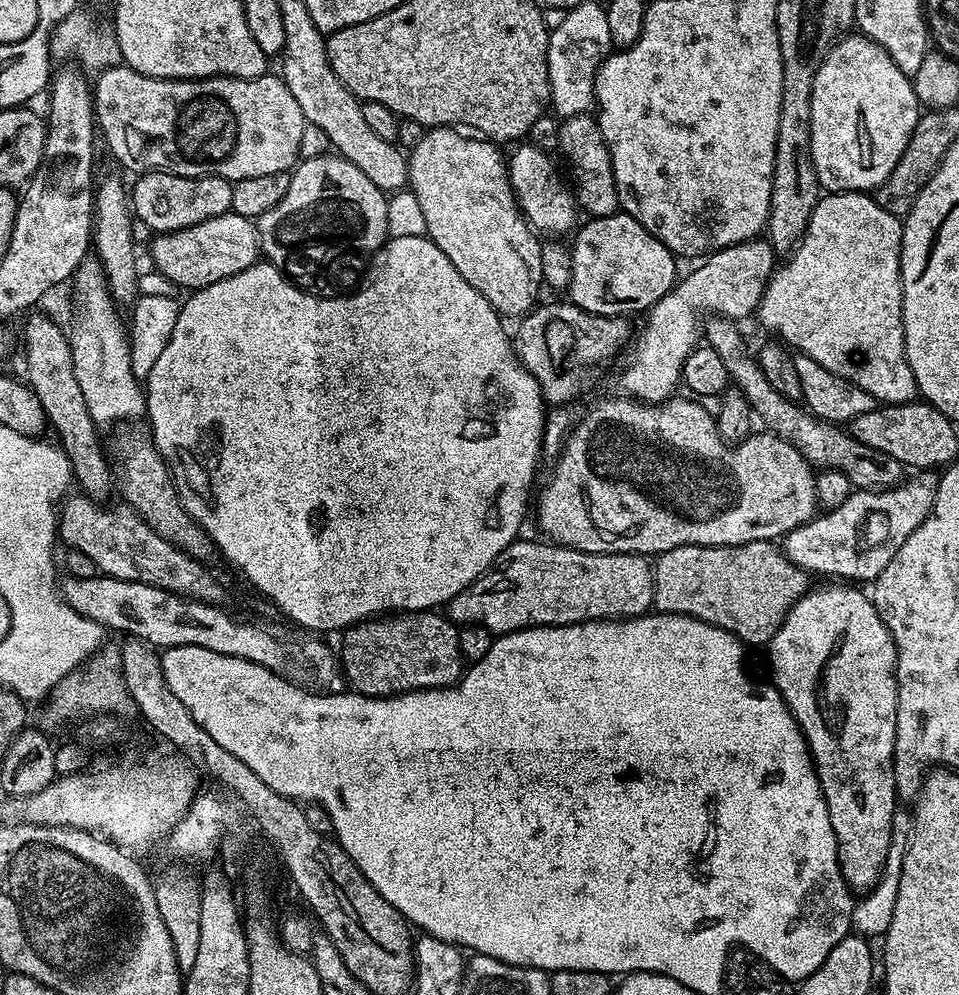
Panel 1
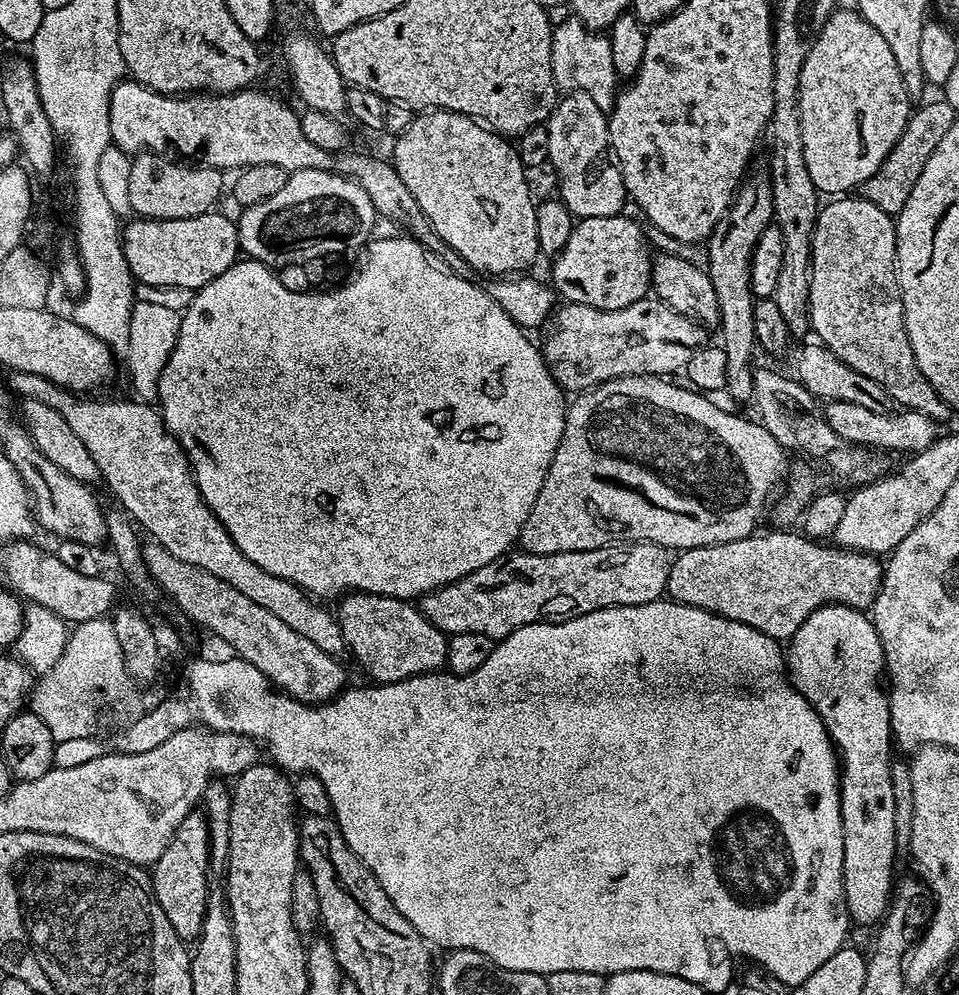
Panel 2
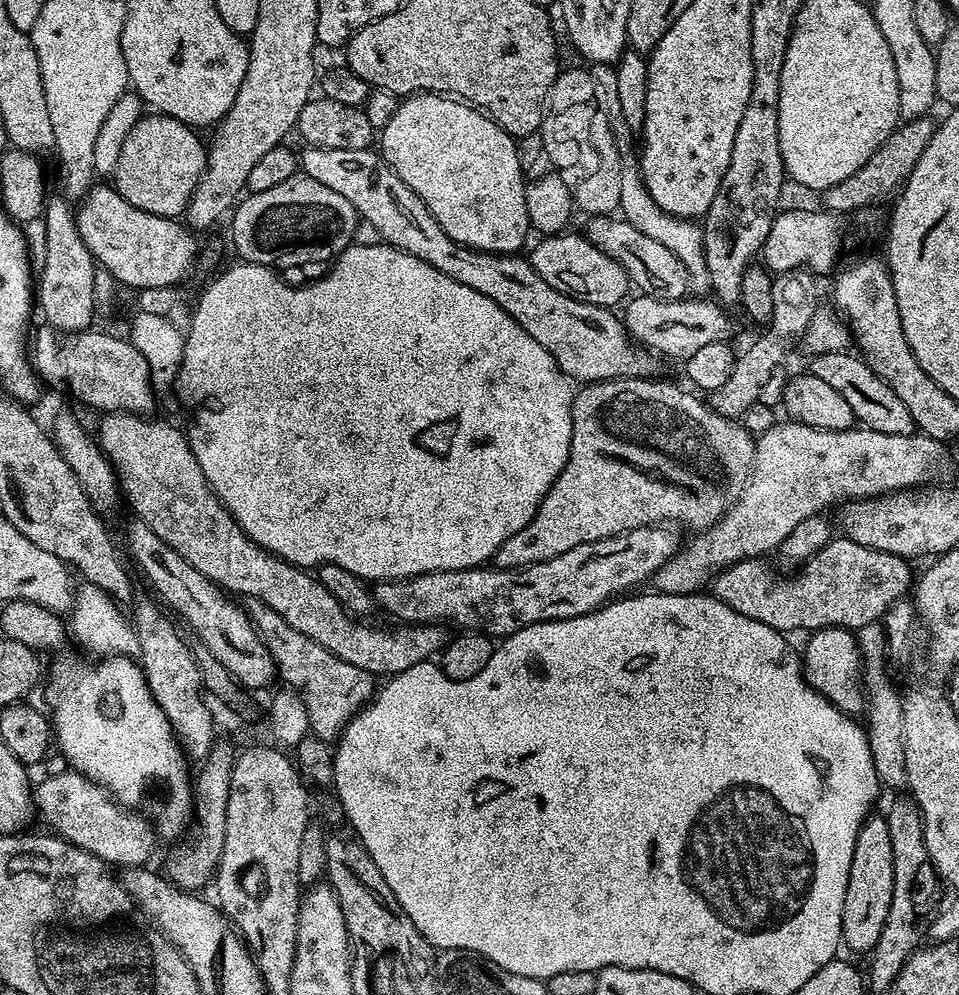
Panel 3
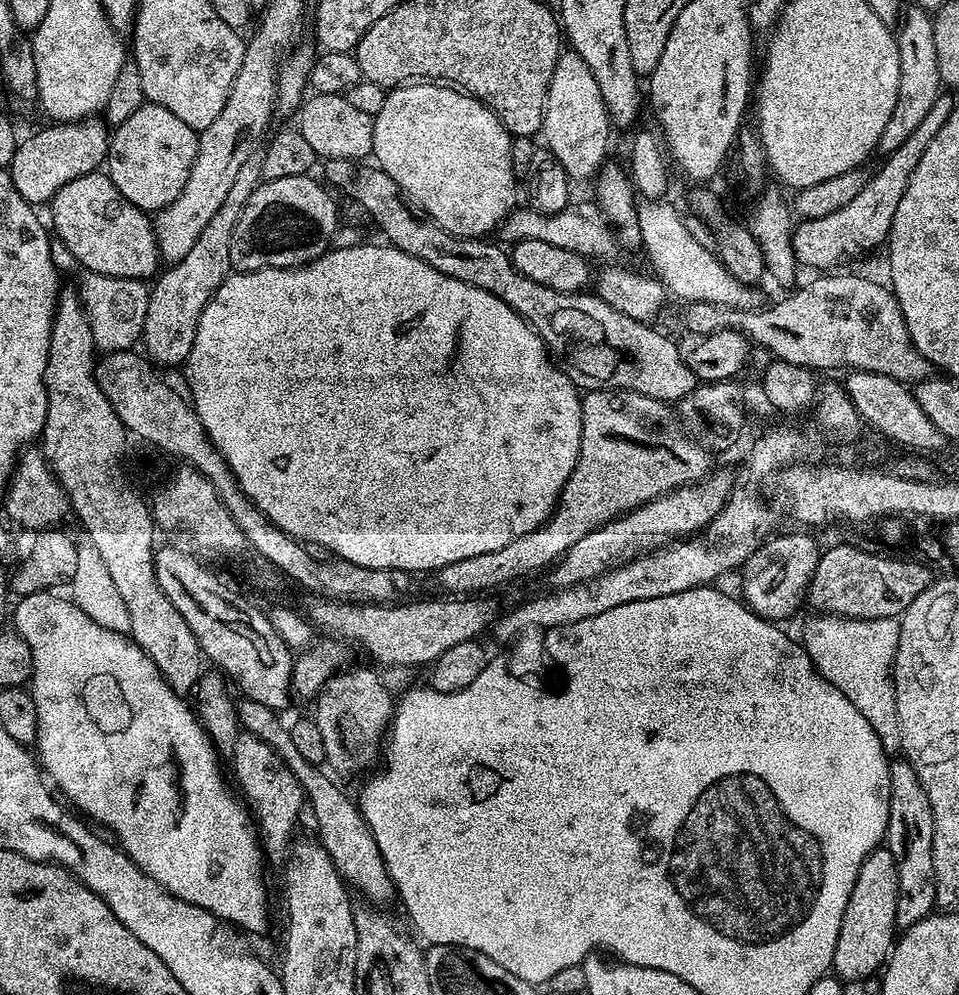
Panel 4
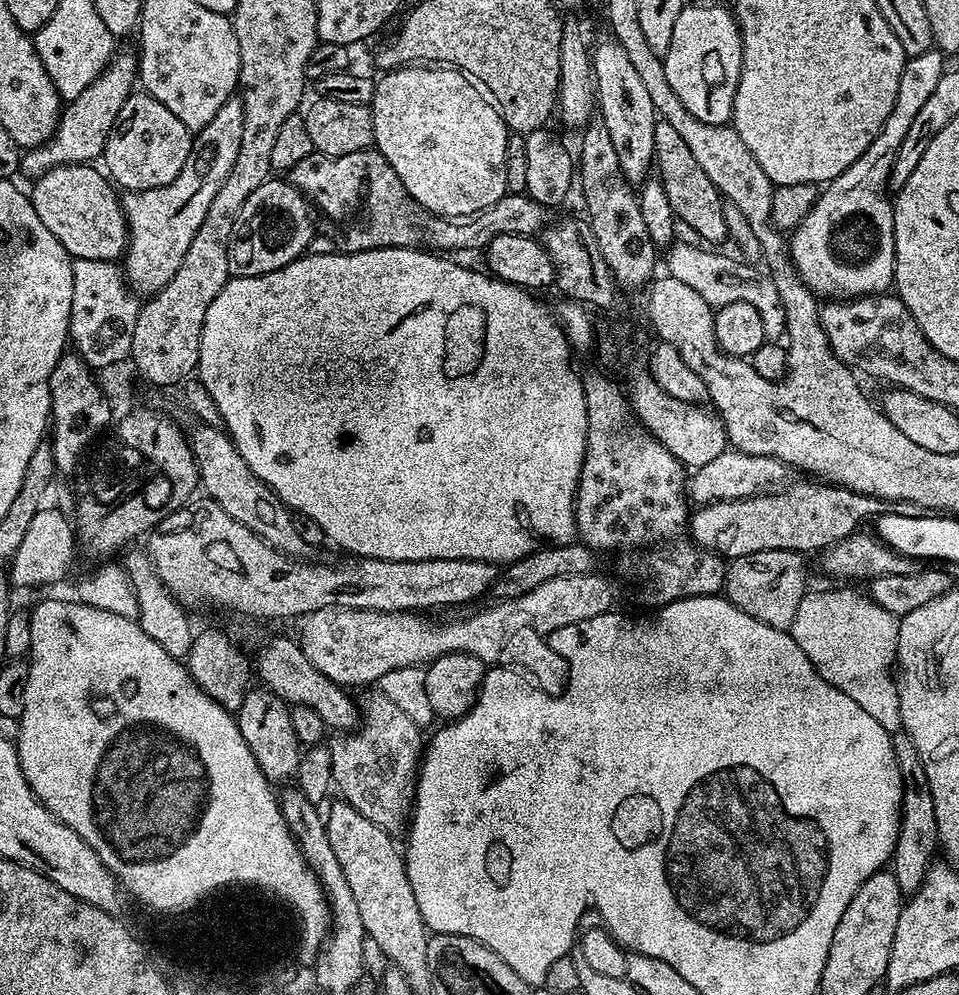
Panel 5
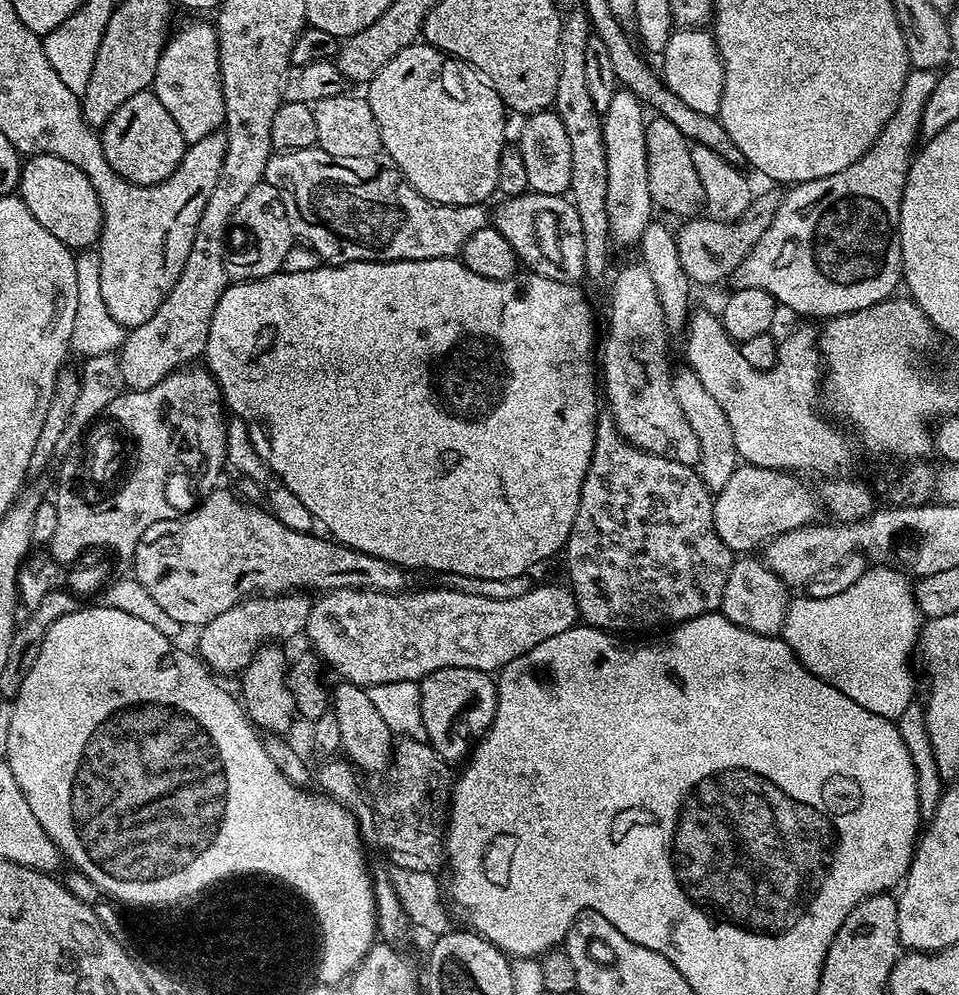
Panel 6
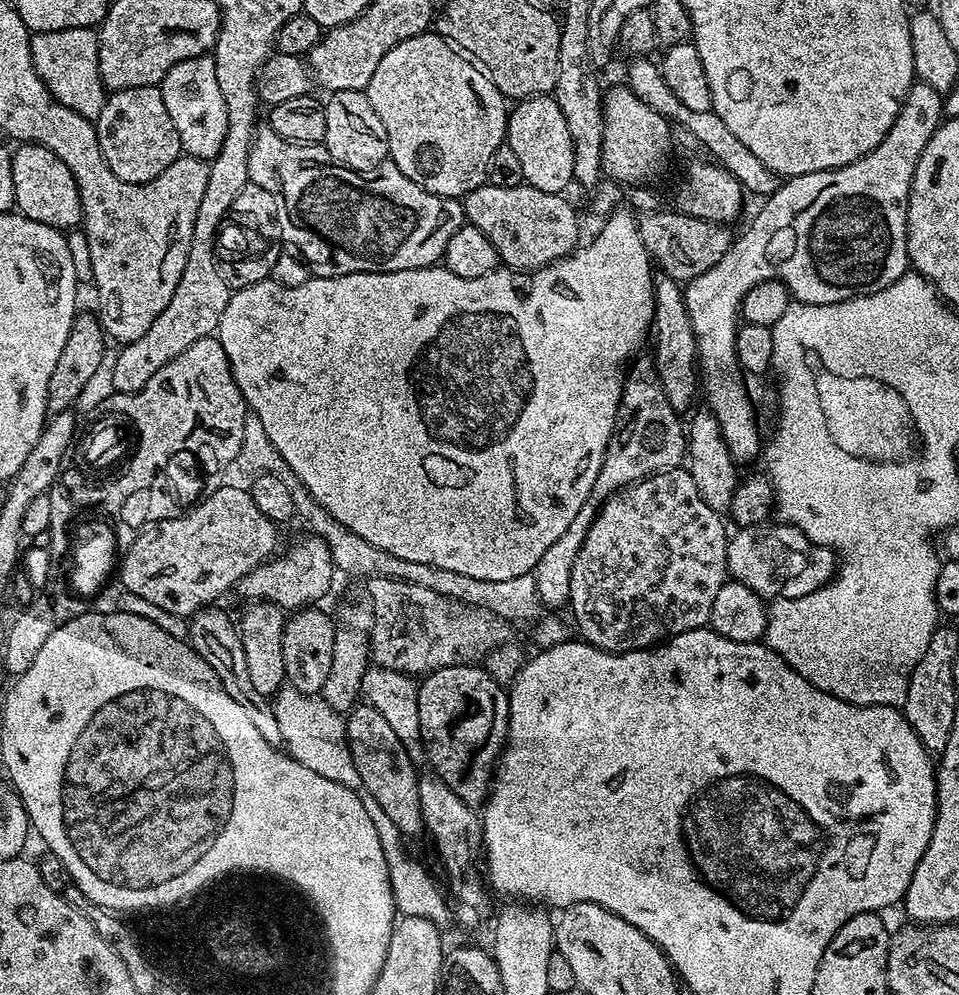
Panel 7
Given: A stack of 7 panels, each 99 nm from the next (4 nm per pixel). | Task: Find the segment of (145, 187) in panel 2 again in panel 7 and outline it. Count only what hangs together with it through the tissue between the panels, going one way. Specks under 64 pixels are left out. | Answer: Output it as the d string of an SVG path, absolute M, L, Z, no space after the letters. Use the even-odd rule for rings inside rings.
M142 86L111 93L94 123L102 158L106 158L106 166L110 166L122 182L150 182L182 155L178 130L174 130L174 122L170 122L159 87Z

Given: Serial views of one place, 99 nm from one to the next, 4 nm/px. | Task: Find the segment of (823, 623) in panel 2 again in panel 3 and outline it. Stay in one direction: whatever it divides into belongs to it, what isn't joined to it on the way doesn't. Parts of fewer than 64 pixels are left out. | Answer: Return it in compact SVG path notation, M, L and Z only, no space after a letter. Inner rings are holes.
M817 628L811 633L808 645L802 648L802 667L808 685L818 690L834 706L849 714L863 713L866 708L866 692L862 687L862 653L859 639L847 628ZM869 815L860 828L858 842L854 842L854 862L850 862L850 874L846 882L846 902L842 902L842 944L845 949L853 948L856 952L871 953L872 947L878 942L878 934L882 934L882 926L886 926L886 914L890 914L890 902L894 894L894 850L890 850L890 826L883 815Z

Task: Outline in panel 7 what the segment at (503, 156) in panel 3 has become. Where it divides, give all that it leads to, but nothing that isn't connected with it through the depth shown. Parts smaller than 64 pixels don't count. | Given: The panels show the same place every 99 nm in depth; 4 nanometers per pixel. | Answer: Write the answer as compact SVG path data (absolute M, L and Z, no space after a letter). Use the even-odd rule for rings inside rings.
M429 30L414 38L406 38L406 42L398 42L398 46L394 46L394 50L390 50L390 54L386 54L386 58L382 58L382 62L378 62L378 70L374 70L374 78L370 78L366 91L370 98L370 106L374 106L378 118L382 118L382 126L386 126L388 155L396 163L398 170L402 170L402 174L406 174L406 178L410 178L410 182L418 182L418 186L422 186L425 192L430 194L463 198L474 190L478 190L478 186L482 186L489 179L489 168L492 167L495 151L498 150L500 144L505 143L508 134L510 104L500 93L498 86L494 86L488 73L459 48L449 44L443 36Z

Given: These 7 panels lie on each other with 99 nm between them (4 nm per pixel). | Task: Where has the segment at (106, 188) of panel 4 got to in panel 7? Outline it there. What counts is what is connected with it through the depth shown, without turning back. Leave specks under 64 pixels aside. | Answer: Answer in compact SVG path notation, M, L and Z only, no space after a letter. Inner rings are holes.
M21 143L13 151L12 166L15 211L21 216L61 230L75 229L81 223L80 195L74 182L74 174L70 174L66 162L62 162L62 158L54 154L54 150L46 150L46 146L41 144Z

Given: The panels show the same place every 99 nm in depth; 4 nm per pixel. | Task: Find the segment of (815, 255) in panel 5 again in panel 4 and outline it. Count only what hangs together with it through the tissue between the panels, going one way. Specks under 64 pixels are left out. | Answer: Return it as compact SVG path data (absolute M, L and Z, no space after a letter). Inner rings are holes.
M915 6L905 7L902 12L902 23L895 33L898 46L898 102L894 102L894 114L890 114L890 122L886 122L886 130L882 130L879 151L887 154L898 150L910 133L926 118L930 106L942 95L942 85L938 74L938 61L934 50L933 17Z

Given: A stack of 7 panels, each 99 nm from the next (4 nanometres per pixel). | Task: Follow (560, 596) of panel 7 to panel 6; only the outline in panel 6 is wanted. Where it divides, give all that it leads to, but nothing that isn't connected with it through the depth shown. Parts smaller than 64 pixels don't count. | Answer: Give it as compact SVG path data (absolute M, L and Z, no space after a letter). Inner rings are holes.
M635 262L636 264L628 264L624 269L621 270L620 273L616 276L616 281L612 284L612 306L608 310L608 338L603 339L602 348L604 344L604 372L602 368L602 392L608 395L608 406L610 409L610 415L616 424L616 428L619 432L624 435L624 438L634 445L636 448L641 448L643 452L653 452L654 454L658 454L659 456L669 456L674 462L682 462L683 464L691 464L693 466L699 465L700 462L700 450L698 448L698 434L694 434L694 430L690 430L690 422L686 422L686 414L682 414L682 406L678 406L678 402L674 399L674 390L672 389L672 372L670 371L670 367L668 368L668 339L670 339L670 334L668 330L664 326L664 319L662 318L662 304L658 302L658 290L654 290L654 282L650 279L650 270L646 270L646 266L642 262Z

